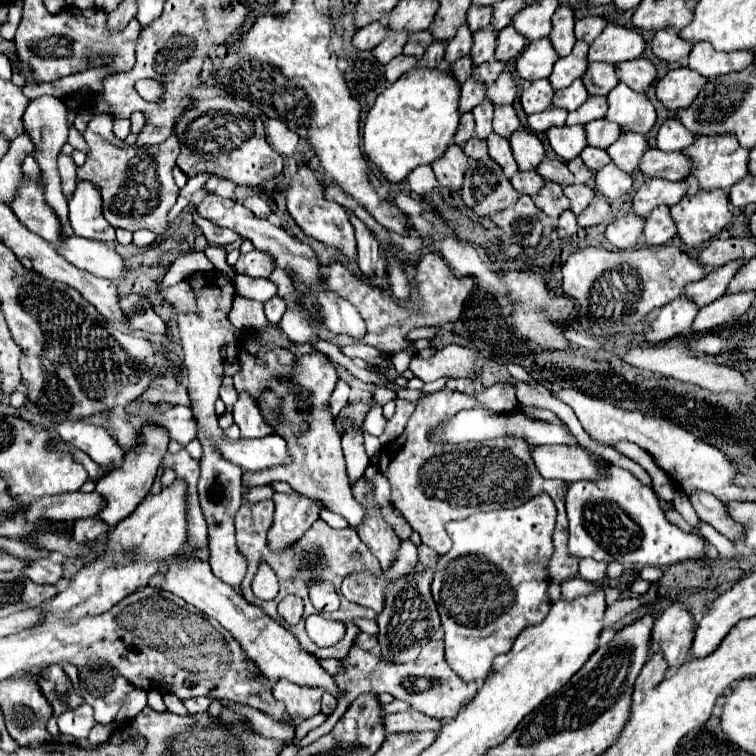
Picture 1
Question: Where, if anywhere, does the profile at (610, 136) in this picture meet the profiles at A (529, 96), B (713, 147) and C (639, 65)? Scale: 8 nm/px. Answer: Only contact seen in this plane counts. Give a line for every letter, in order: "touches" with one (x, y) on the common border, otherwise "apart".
A: apart
B: apart
C: apart

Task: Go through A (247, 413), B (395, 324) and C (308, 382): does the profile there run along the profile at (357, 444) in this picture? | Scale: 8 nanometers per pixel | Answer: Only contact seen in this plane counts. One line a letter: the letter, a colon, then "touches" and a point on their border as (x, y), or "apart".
A: apart
B: apart
C: touches (347, 475)

